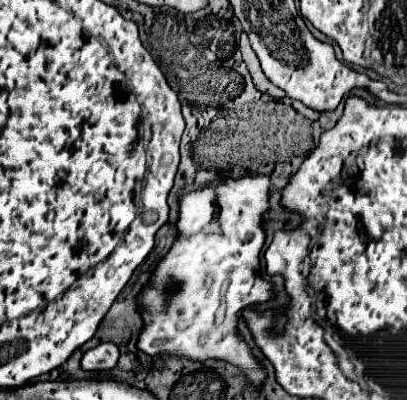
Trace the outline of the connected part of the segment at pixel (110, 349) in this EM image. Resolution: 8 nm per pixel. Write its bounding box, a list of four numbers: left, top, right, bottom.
[82,344,118,370]

